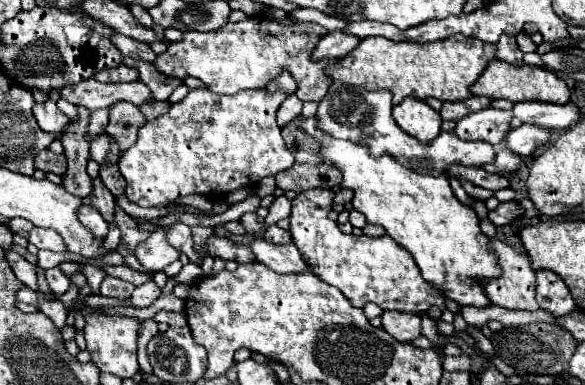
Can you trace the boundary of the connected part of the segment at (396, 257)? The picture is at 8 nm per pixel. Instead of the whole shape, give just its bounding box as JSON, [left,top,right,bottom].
[291,189,445,313]

